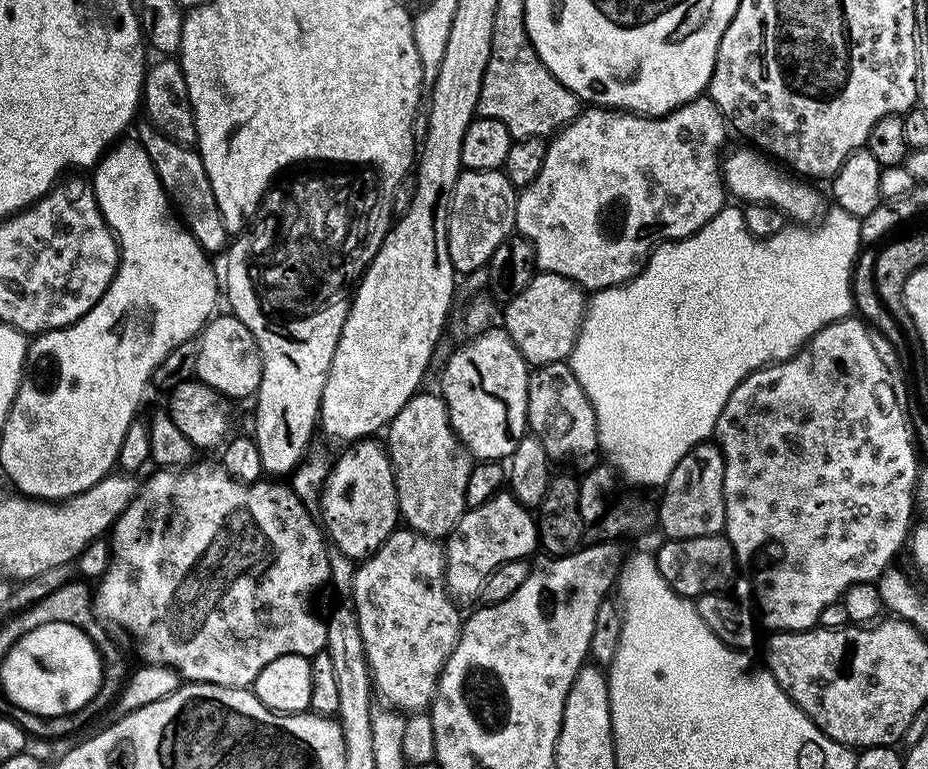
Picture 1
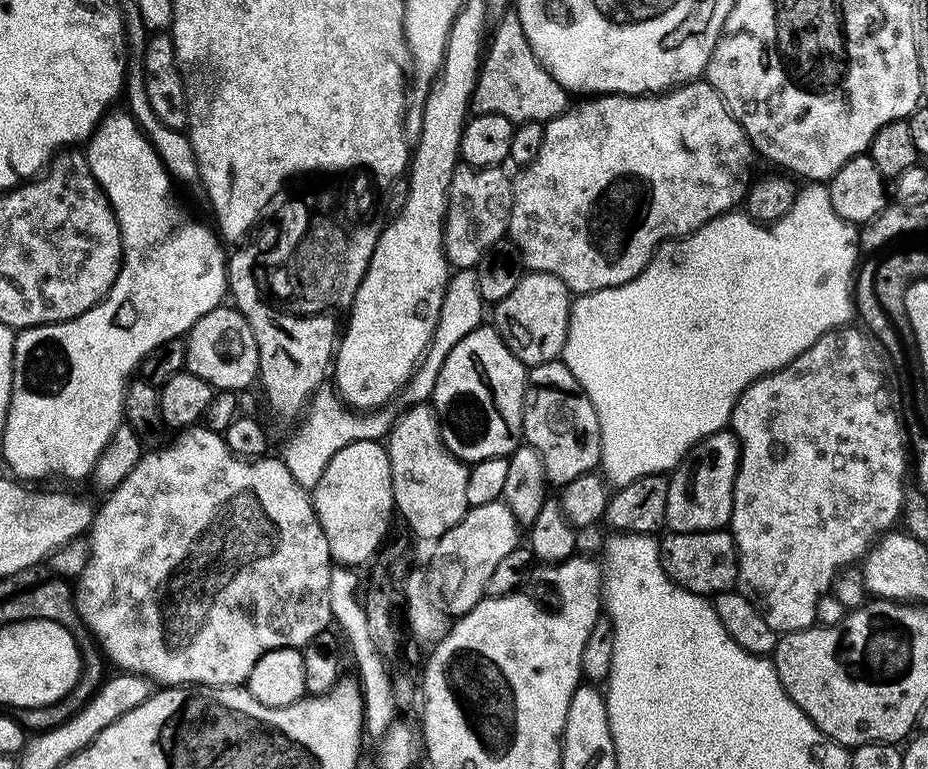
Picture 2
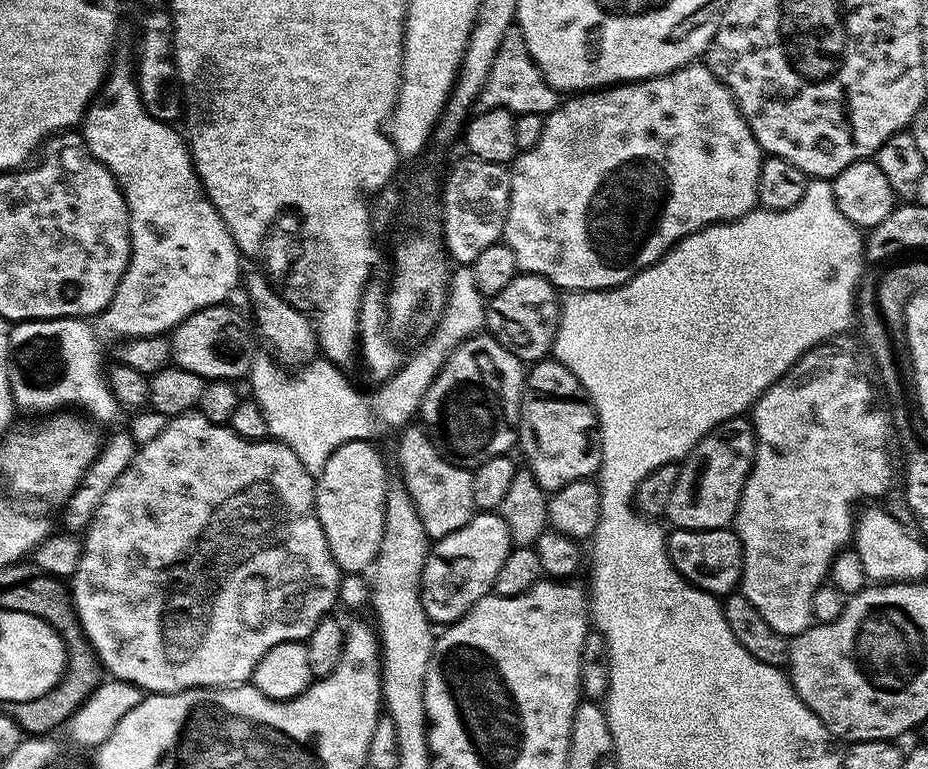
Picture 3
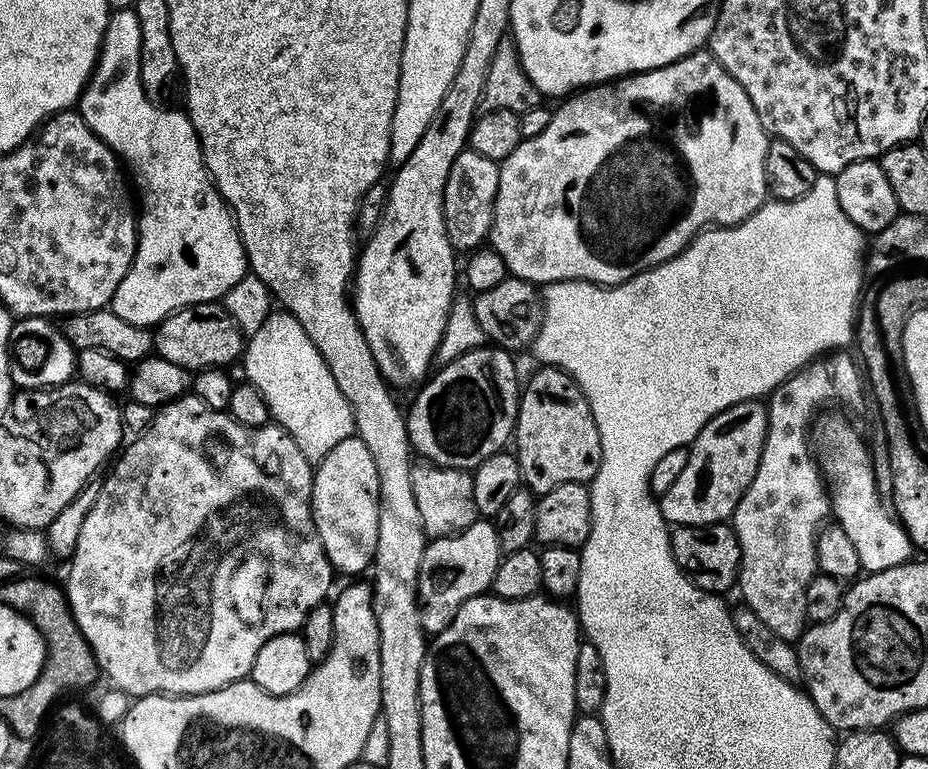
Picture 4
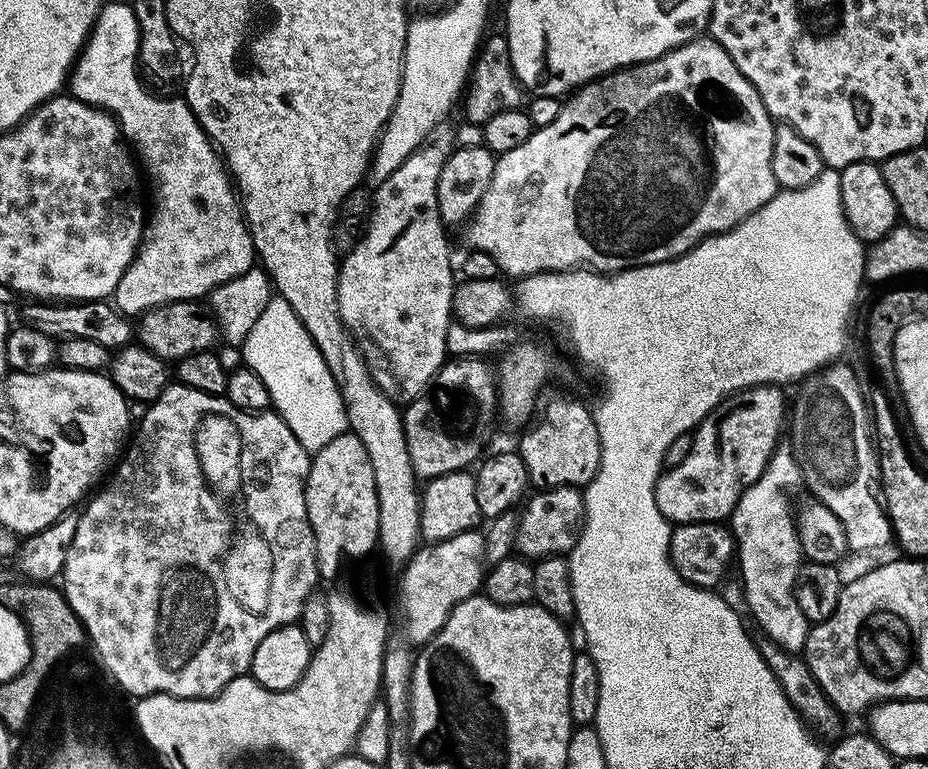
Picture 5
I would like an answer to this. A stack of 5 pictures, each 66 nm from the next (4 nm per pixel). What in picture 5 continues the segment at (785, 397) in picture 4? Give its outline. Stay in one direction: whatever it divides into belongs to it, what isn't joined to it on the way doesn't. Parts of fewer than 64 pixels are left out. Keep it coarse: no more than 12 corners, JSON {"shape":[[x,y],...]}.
{"shape":[[791,447],[740,493],[730,531],[759,631],[803,653]]}

